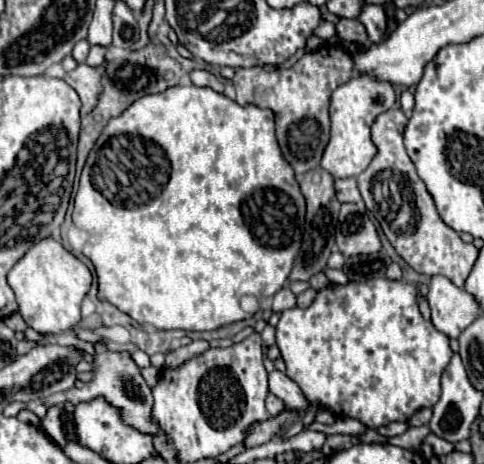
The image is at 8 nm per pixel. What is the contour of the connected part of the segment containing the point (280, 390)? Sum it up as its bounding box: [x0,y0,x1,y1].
[269,369,309,411]

